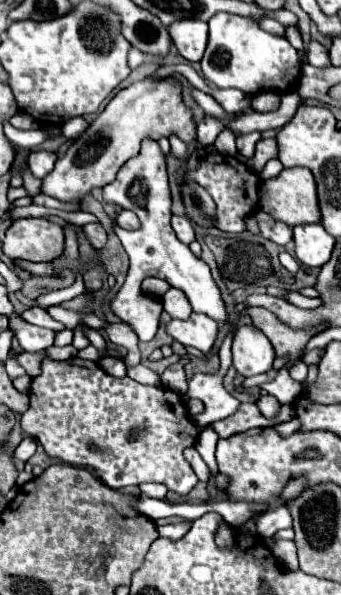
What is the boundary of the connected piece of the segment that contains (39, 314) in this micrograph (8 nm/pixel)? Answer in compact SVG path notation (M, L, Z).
M33 306L33 308L25 310L21 316L23 316L29 324L35 324L35 326L41 326L41 328L49 328L49 330L53 330L55 332L66 328L63 324L61 324L61 322L53 320L53 318L47 314L47 310L37 308L37 306Z

